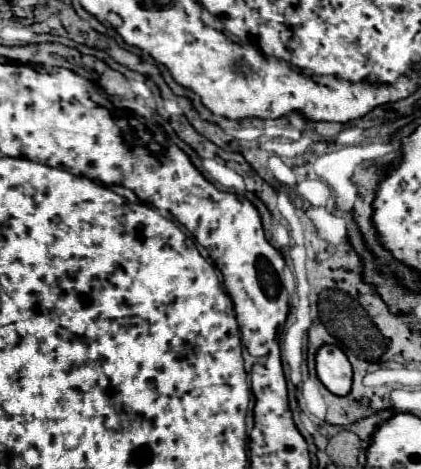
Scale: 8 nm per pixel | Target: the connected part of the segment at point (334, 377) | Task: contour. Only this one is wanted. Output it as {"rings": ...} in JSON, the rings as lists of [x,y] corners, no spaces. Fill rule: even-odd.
{"rings":[[[323,344],[317,350],[315,362],[317,362],[317,376],[329,392],[343,396],[351,390],[353,372],[351,372],[351,364],[349,364],[345,352],[341,352],[341,348],[337,348],[335,344]]]}

